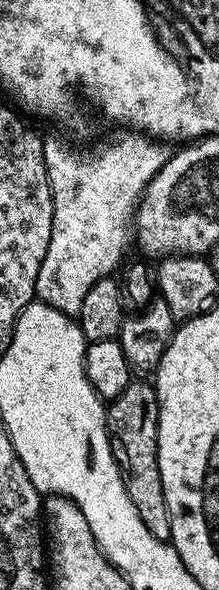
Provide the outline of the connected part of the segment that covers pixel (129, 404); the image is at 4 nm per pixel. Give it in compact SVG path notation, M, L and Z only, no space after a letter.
M133 379L126 390L122 390L122 394L107 405L108 441L120 471L122 486L126 486L130 502L134 502L134 510L138 510L138 518L142 518L146 530L150 530L154 538L171 541L170 510L162 490L162 470L158 466L160 403L155 383L148 381L147 384L144 380L147 379Z

